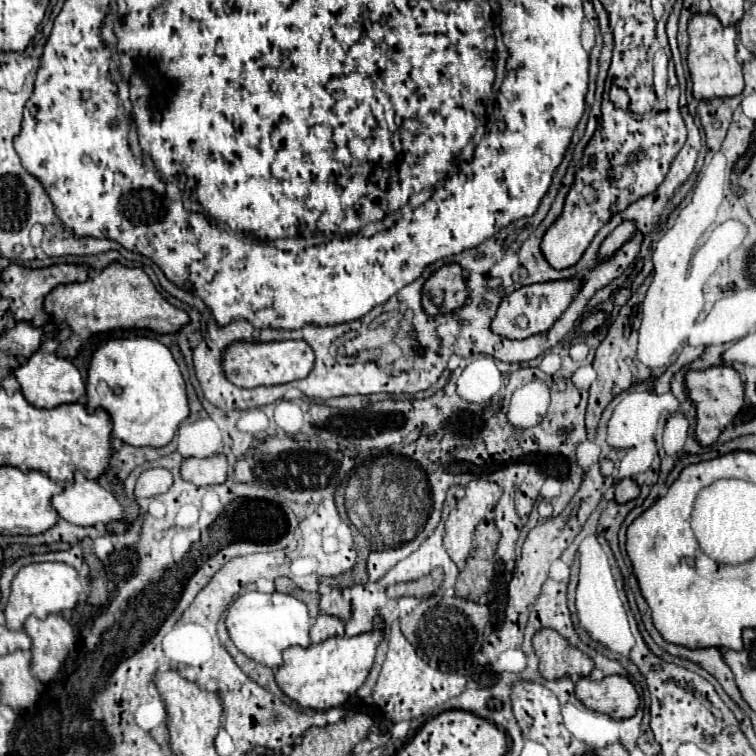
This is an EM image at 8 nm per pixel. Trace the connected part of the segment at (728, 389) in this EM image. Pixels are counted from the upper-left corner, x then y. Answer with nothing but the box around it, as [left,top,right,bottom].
[684,365,744,445]

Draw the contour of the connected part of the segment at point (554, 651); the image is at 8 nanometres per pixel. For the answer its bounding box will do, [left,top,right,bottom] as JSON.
[532,629,594,679]

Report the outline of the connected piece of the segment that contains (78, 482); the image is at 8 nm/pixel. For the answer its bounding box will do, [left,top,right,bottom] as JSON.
[52,473,124,525]

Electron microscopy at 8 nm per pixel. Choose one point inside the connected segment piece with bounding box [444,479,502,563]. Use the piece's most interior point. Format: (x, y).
(481, 495)

